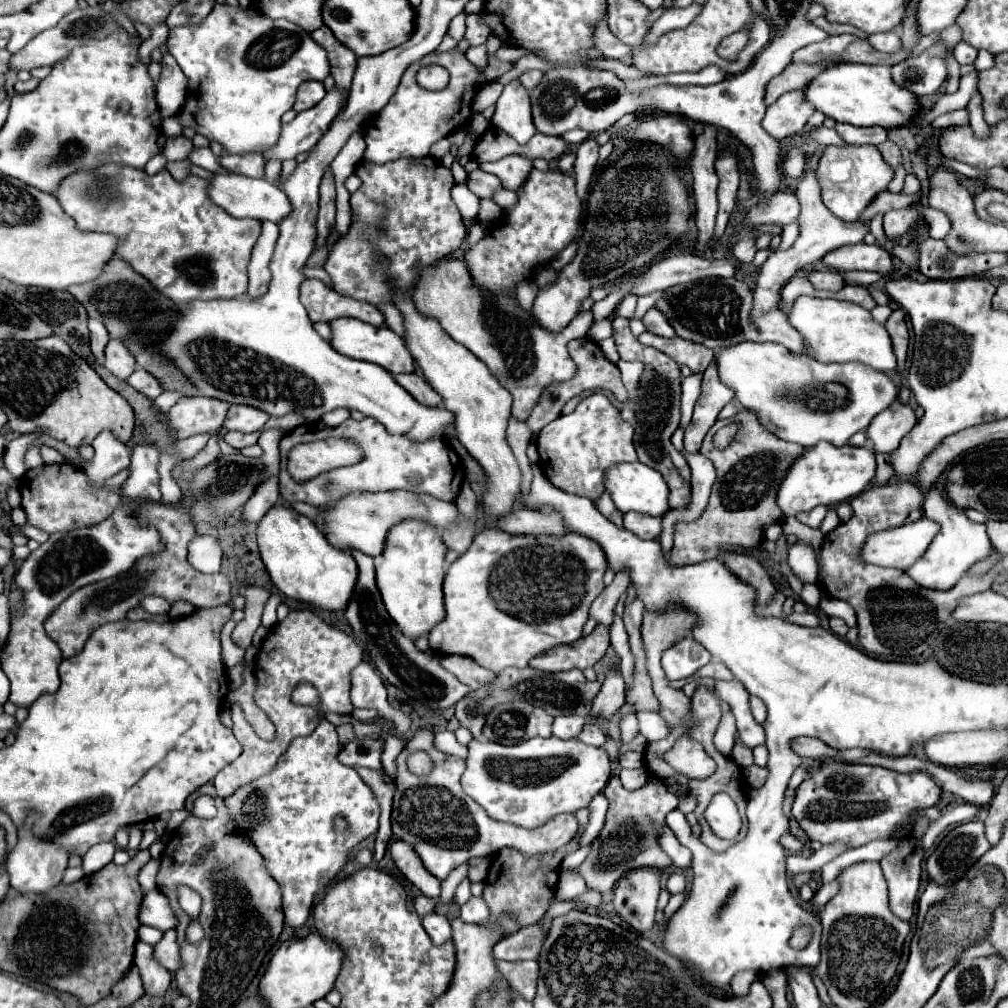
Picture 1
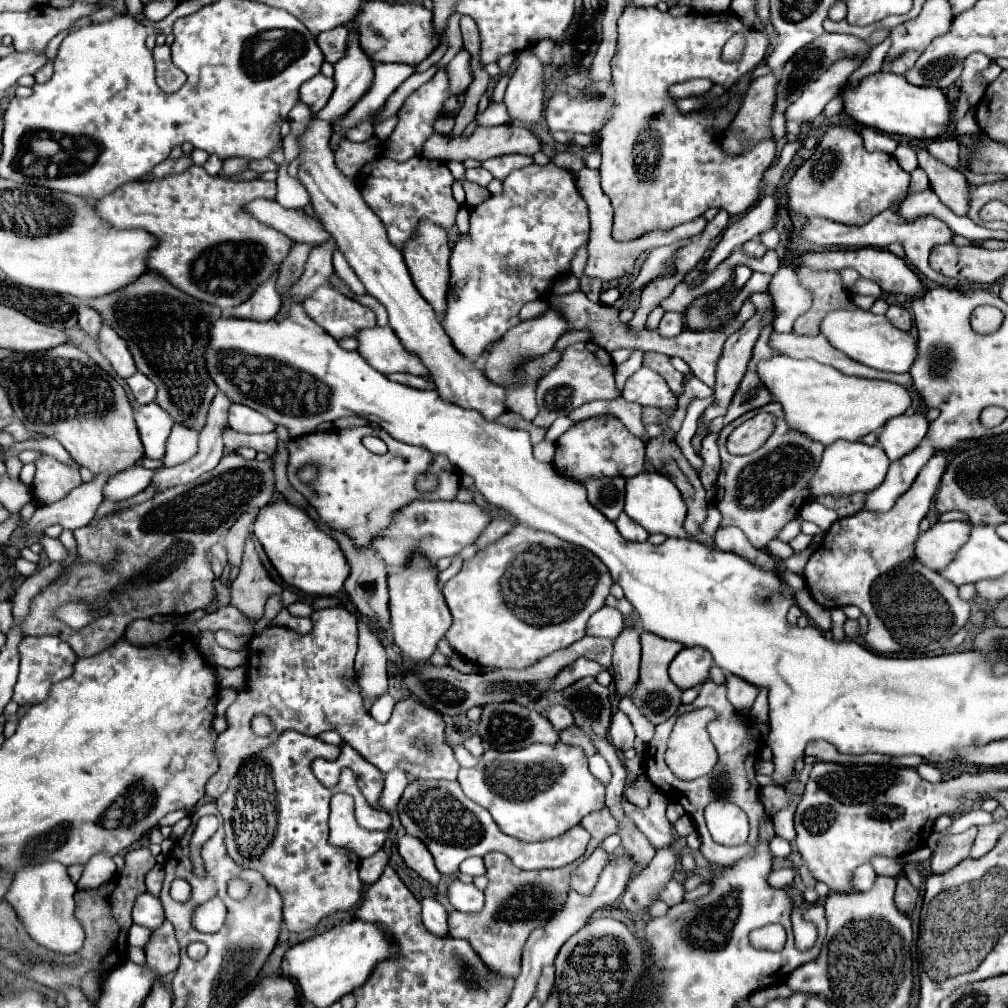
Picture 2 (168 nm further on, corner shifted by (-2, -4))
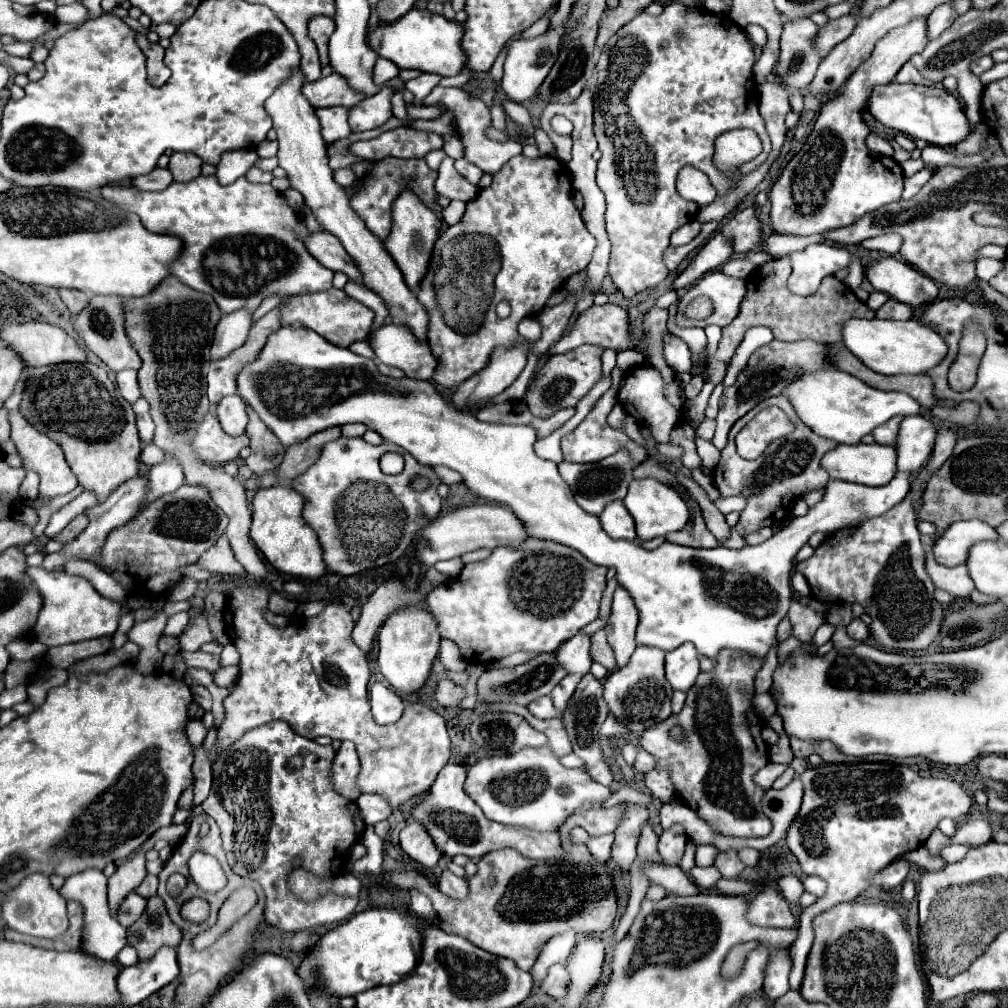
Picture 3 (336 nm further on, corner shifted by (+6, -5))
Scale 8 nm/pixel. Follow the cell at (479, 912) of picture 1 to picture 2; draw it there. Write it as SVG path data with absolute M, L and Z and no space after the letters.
M460 879L450 883L448 899L454 905L454 909L464 911L464 913L476 913L480 911L480 907L484 907L484 893L478 891L472 883L466 885Z

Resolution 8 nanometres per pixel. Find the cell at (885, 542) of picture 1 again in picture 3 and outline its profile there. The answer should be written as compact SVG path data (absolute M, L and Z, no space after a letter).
M982 520L952 524L942 538L936 538L932 552L944 566L960 566L968 560L968 548L980 540L998 540L998 532Z

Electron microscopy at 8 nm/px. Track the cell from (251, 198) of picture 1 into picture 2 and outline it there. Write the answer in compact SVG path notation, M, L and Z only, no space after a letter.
M254 199L244 207L244 211L250 211L256 221L274 227L292 241L320 245L330 237L324 225L308 217L302 209L286 209L272 199Z

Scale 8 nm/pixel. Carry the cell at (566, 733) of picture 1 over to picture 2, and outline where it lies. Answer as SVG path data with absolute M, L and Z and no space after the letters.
M562 705L550 707L548 711L544 711L544 717L554 725L556 731L564 731L564 729L568 729L568 727L574 725L574 719L572 719L570 711L566 707L562 707Z

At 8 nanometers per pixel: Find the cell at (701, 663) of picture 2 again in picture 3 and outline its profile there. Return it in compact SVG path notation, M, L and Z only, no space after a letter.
M682 644L666 654L666 680L674 690L690 690L698 674L698 652L692 644Z

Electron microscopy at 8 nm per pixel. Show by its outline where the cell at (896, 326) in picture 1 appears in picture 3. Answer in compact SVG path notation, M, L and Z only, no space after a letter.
M888 298L886 304L876 312L876 318L886 318L886 320L910 320L912 316L914 316L912 308L894 298Z

